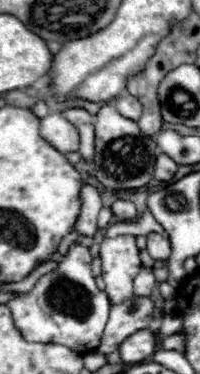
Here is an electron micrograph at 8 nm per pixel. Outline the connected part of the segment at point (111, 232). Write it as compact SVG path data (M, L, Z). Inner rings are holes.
M145 211L137 221L119 221L119 223L109 225L107 231L105 231L105 235L107 237L117 237L121 233L131 233L133 237L137 237L137 235L149 235L153 231L165 235L165 231L161 229L161 225L157 225L157 221L153 219L153 215L149 211Z

